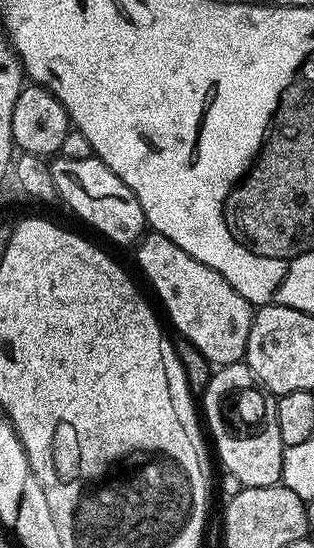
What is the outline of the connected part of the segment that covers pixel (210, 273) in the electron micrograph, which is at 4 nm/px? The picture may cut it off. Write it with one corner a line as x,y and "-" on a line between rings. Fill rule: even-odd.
149,230
137,241
137,264
153,283
169,320
184,339
191,341
209,363
224,366
244,361
247,338
253,325
254,305
239,294
211,266
191,258
171,238

